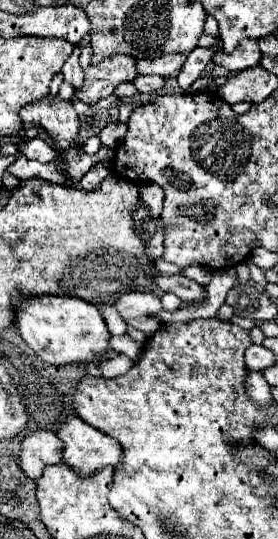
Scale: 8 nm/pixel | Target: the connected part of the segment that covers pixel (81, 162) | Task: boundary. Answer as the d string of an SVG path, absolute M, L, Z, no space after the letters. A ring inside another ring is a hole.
M44 97L36 103L30 103L26 107L22 107L20 111L20 117L22 119L32 119L34 123L42 123L42 127L46 129L48 133L48 139L54 147L54 151L58 153L58 157L62 159L62 163L56 163L56 167L64 173L66 177L66 187L70 189L78 189L78 183L82 179L82 175L94 165L94 163L100 163L104 159L108 159L108 151L98 151L94 155L88 155L80 143L80 119L76 115L76 111L72 109L72 103L70 101L62 101L60 97ZM66 159L70 159L70 163L66 163Z

